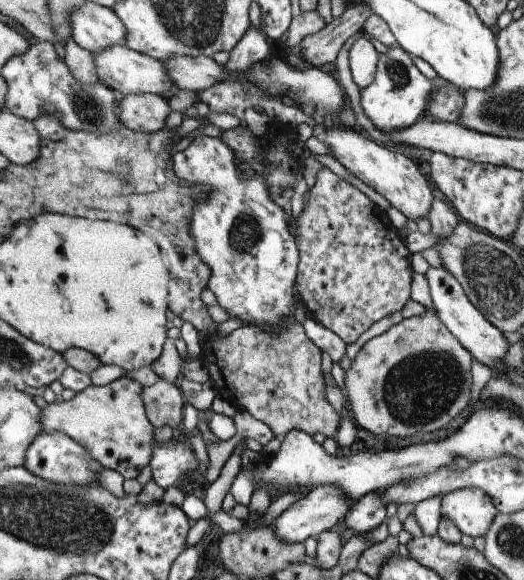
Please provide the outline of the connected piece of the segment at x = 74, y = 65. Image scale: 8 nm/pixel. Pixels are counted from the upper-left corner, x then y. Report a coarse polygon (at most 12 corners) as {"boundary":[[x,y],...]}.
{"boundary":[[70,36],[64,62],[80,84],[100,82],[94,56]]}

